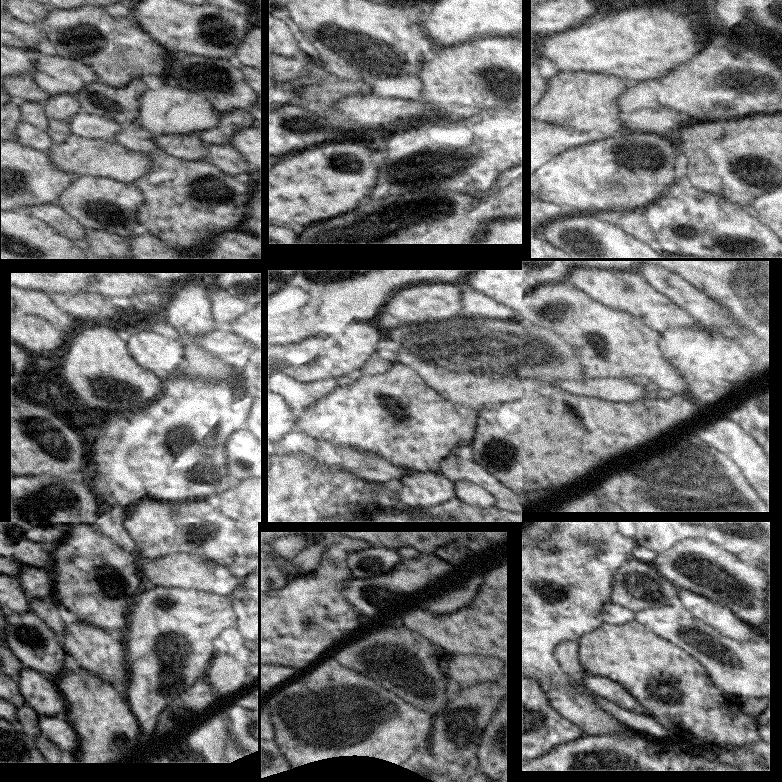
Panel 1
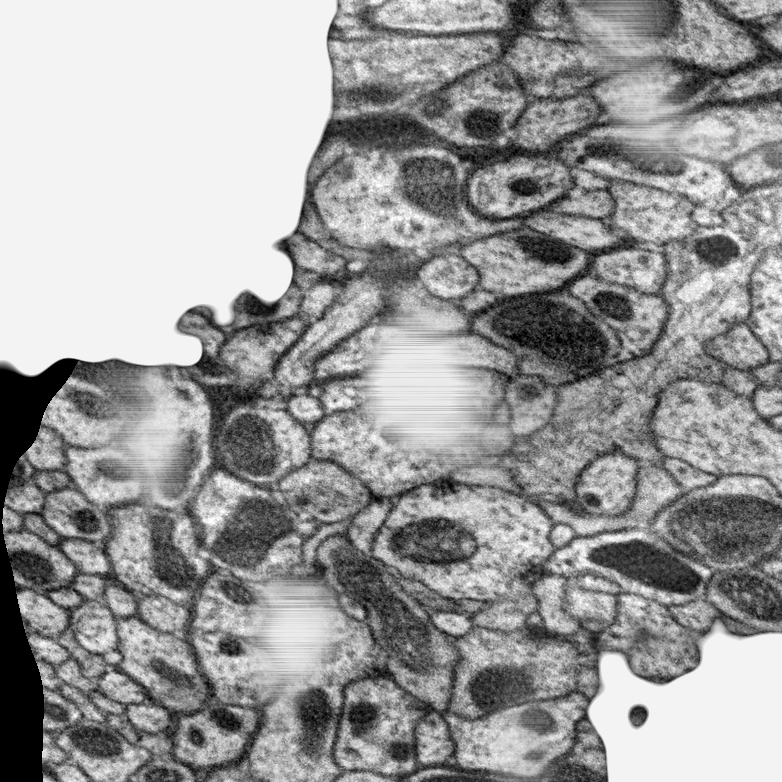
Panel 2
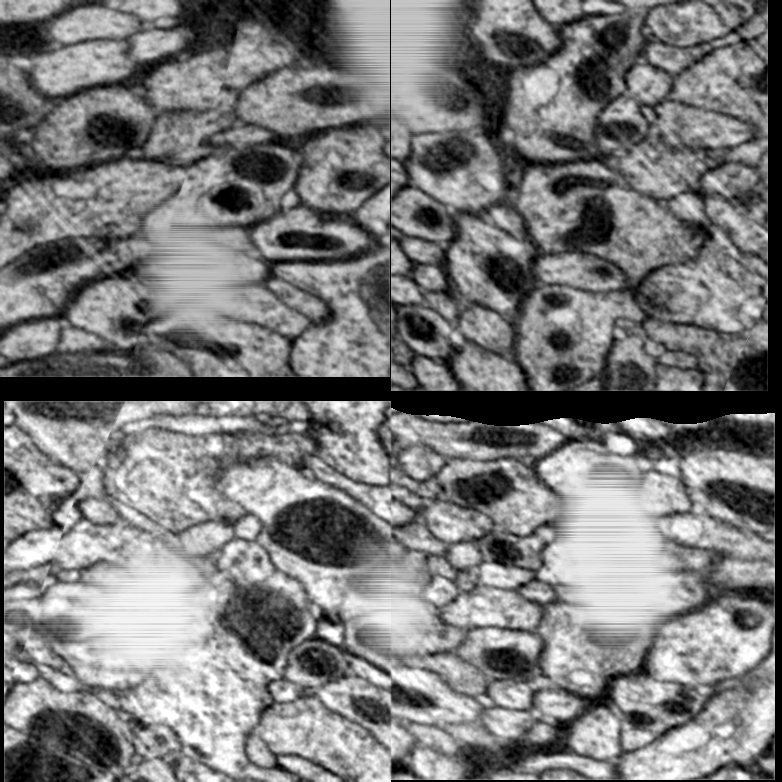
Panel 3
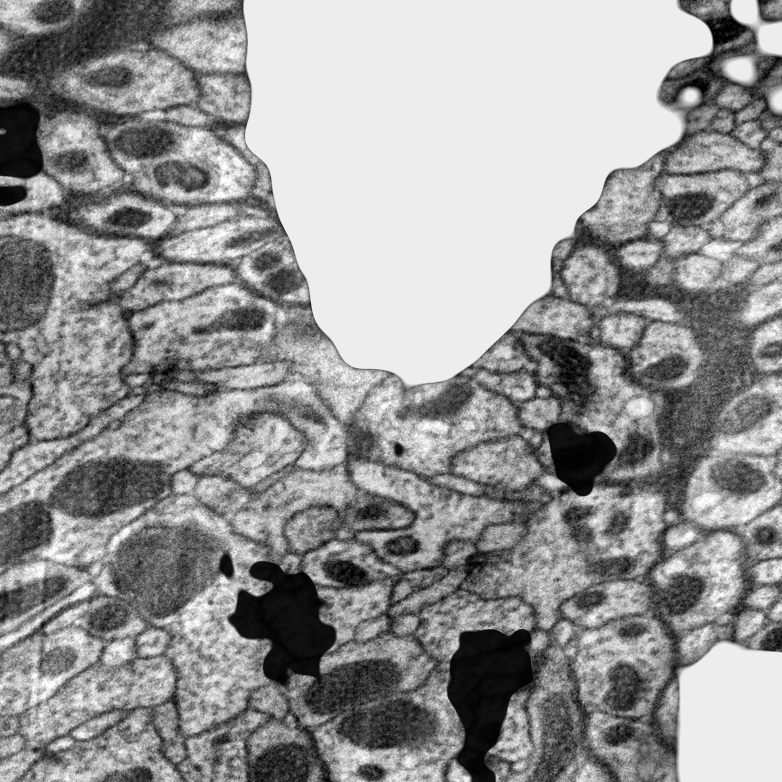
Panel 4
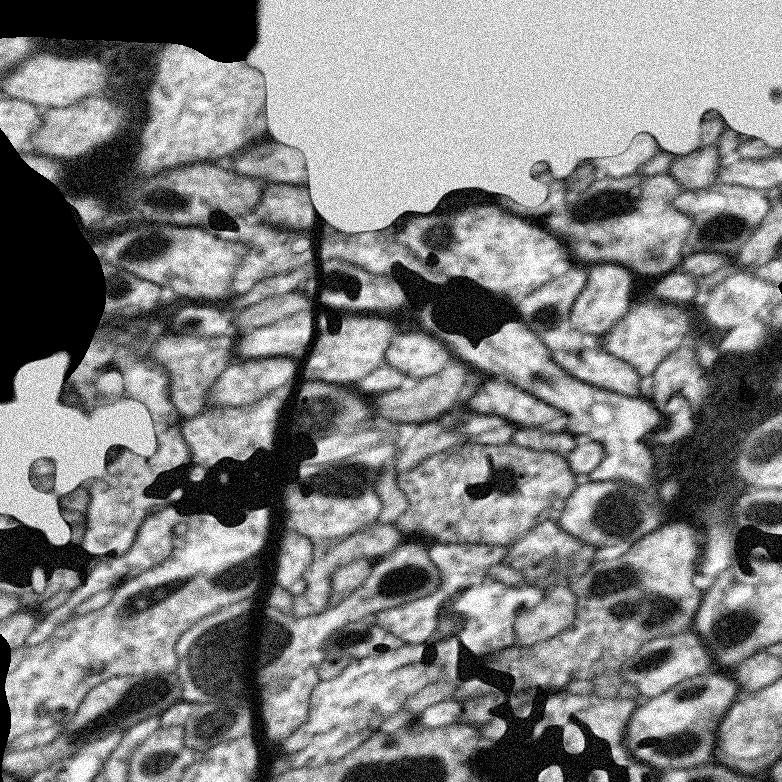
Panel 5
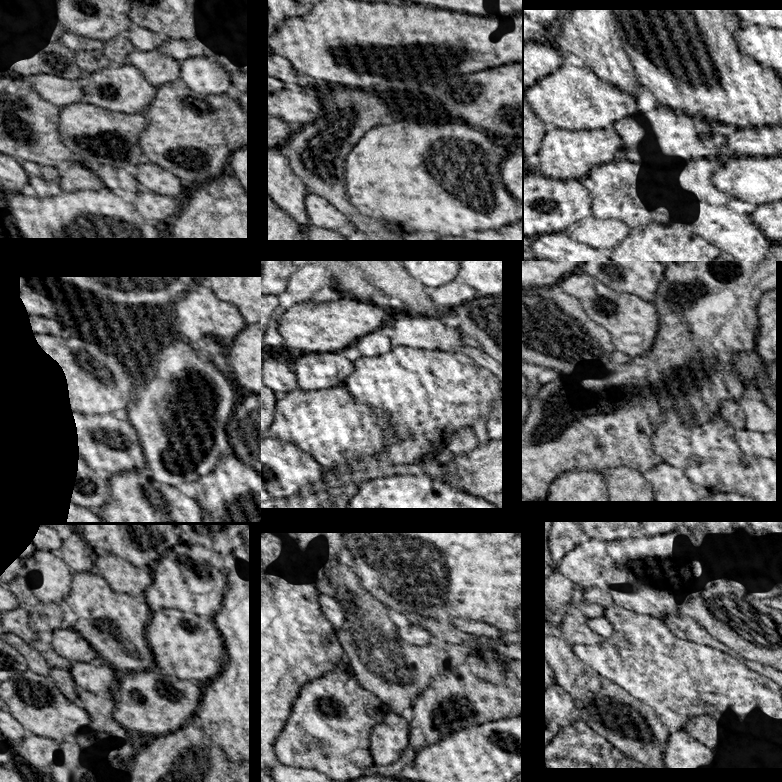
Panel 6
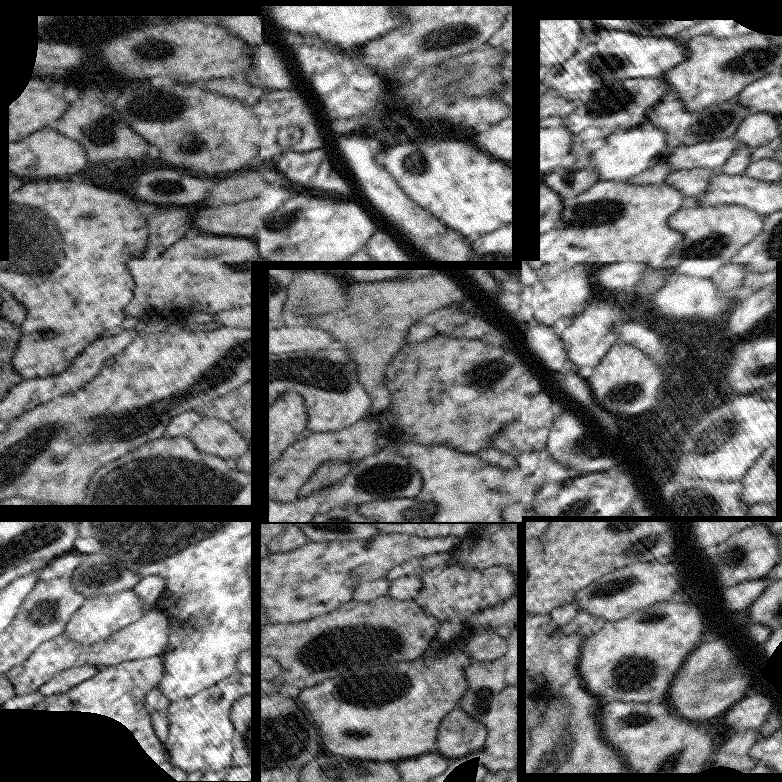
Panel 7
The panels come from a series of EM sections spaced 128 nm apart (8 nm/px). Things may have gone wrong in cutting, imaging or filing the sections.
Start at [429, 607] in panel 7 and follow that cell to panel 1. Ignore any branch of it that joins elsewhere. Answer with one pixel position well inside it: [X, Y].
[307, 625]

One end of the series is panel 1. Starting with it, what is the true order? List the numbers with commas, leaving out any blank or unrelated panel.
1, 3, 4, 7, 5, 2, 6

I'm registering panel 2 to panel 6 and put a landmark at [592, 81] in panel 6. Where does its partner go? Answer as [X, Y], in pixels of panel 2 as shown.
[558, 56]

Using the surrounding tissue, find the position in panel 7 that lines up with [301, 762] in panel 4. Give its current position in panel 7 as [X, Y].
[296, 723]

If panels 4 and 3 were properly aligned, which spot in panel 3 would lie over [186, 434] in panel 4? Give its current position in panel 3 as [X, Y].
[243, 483]

